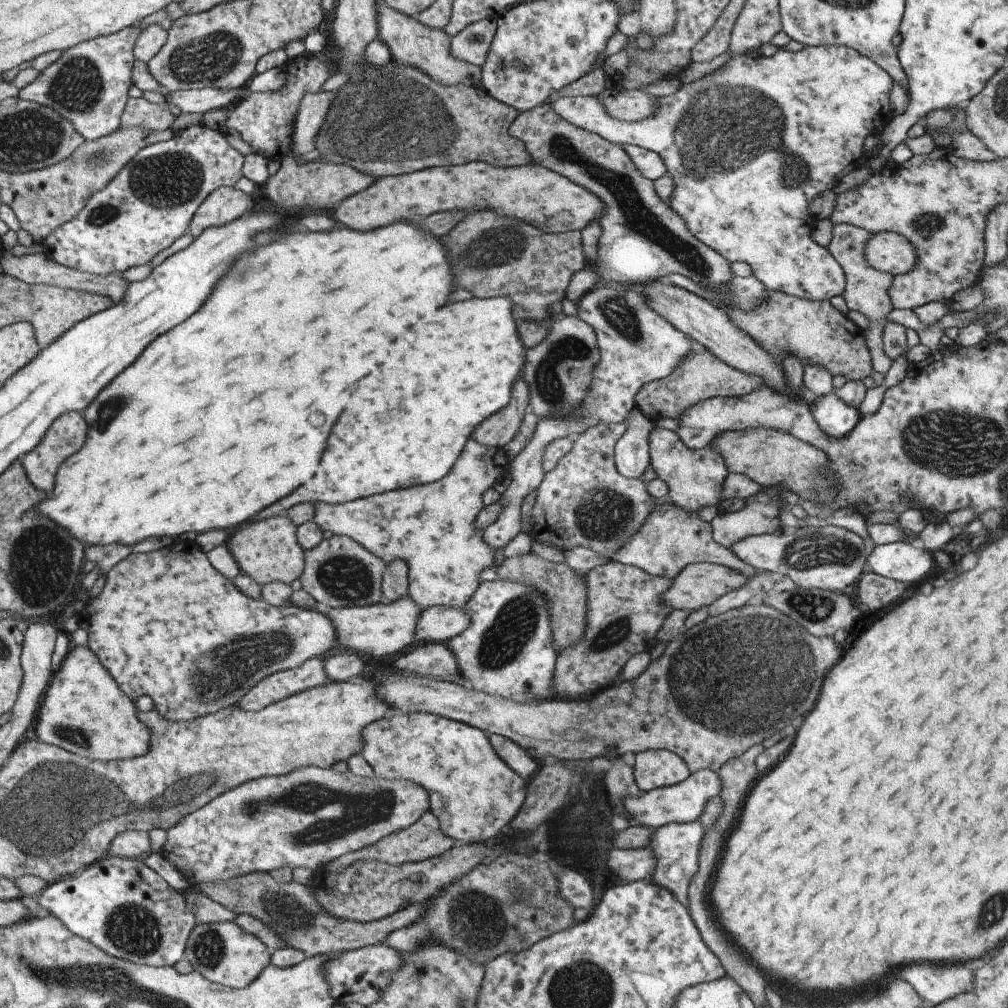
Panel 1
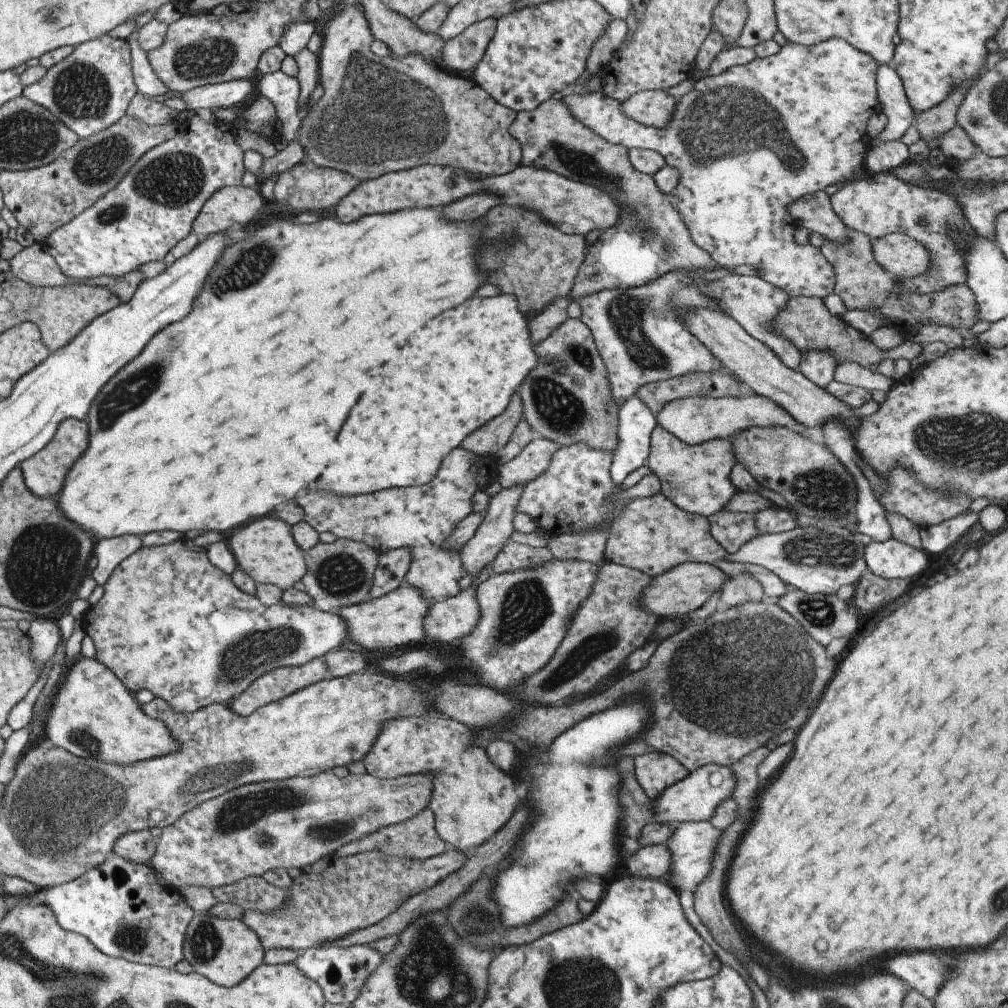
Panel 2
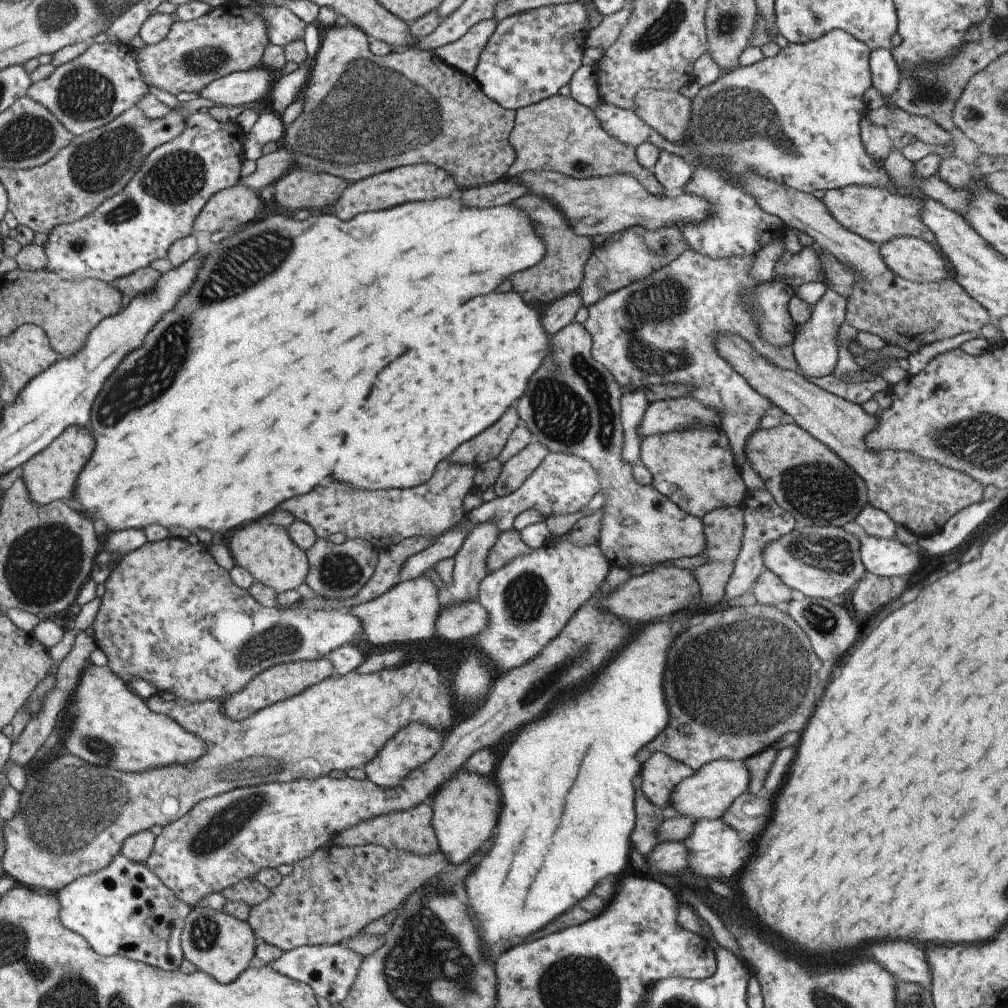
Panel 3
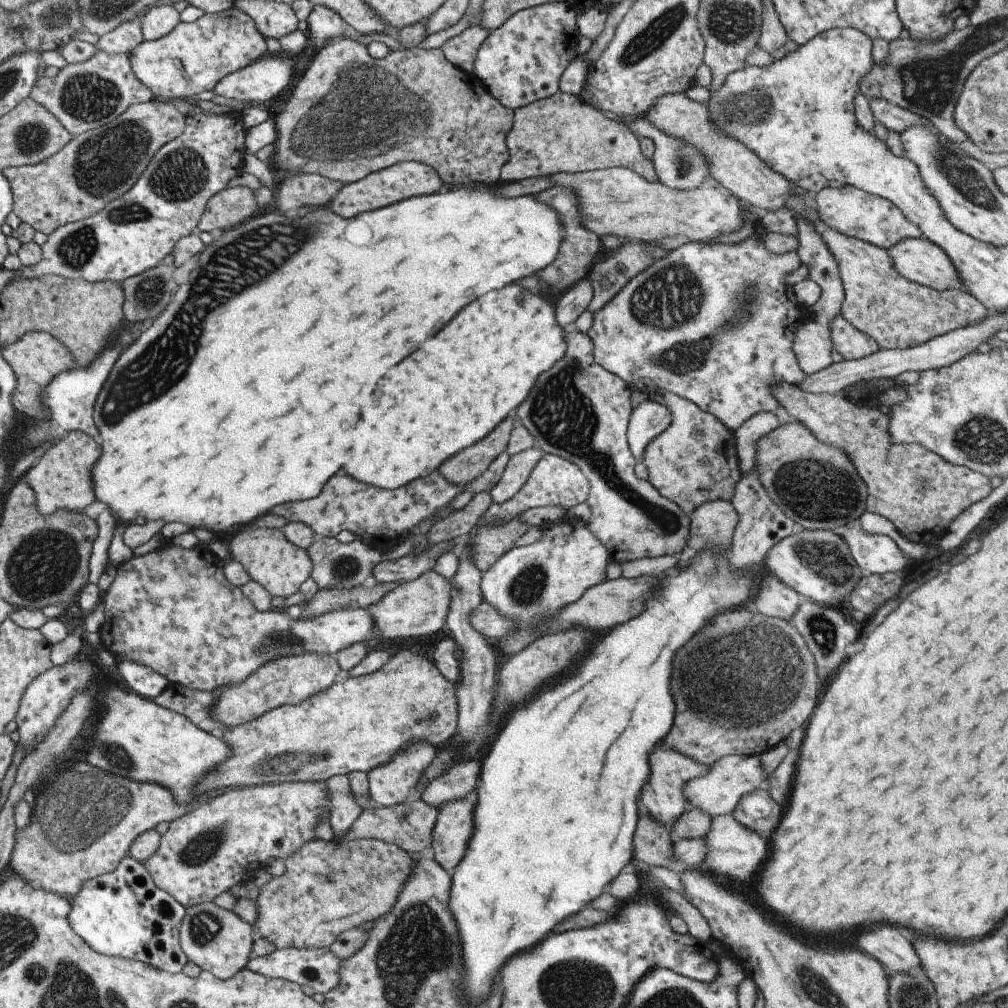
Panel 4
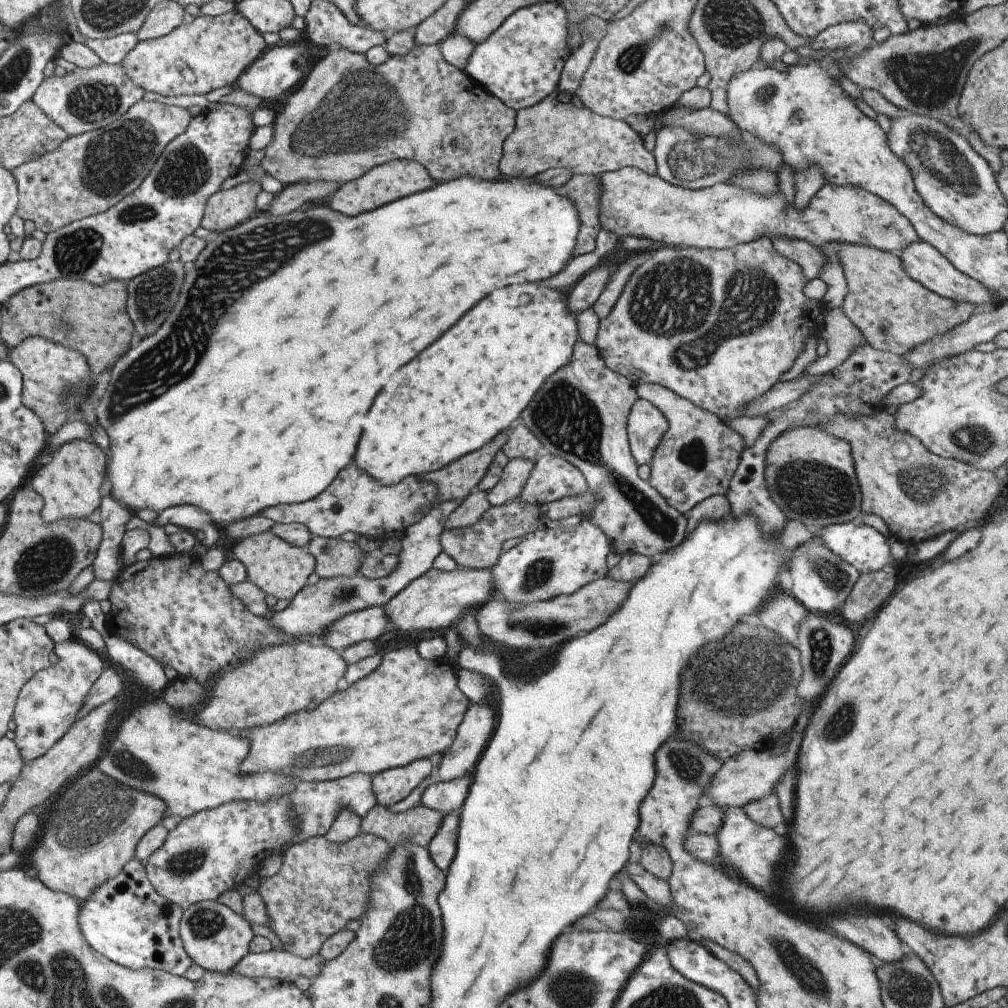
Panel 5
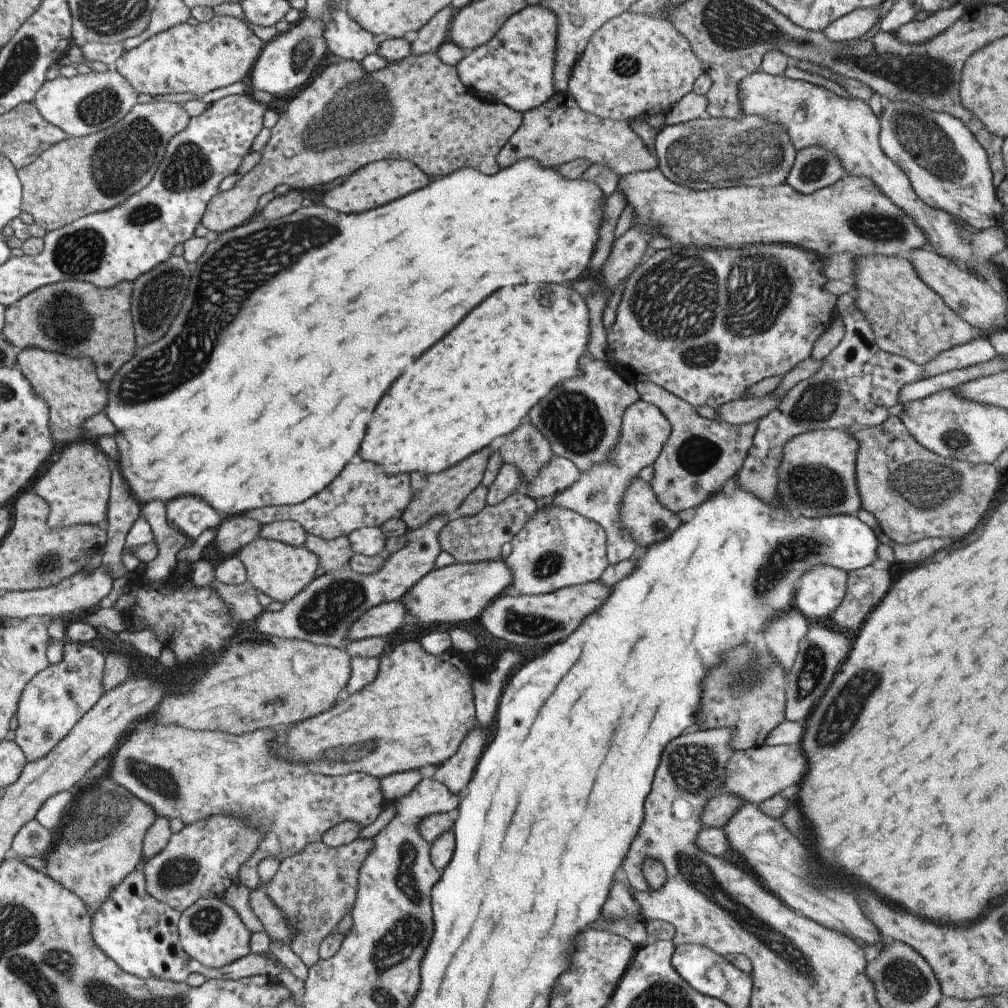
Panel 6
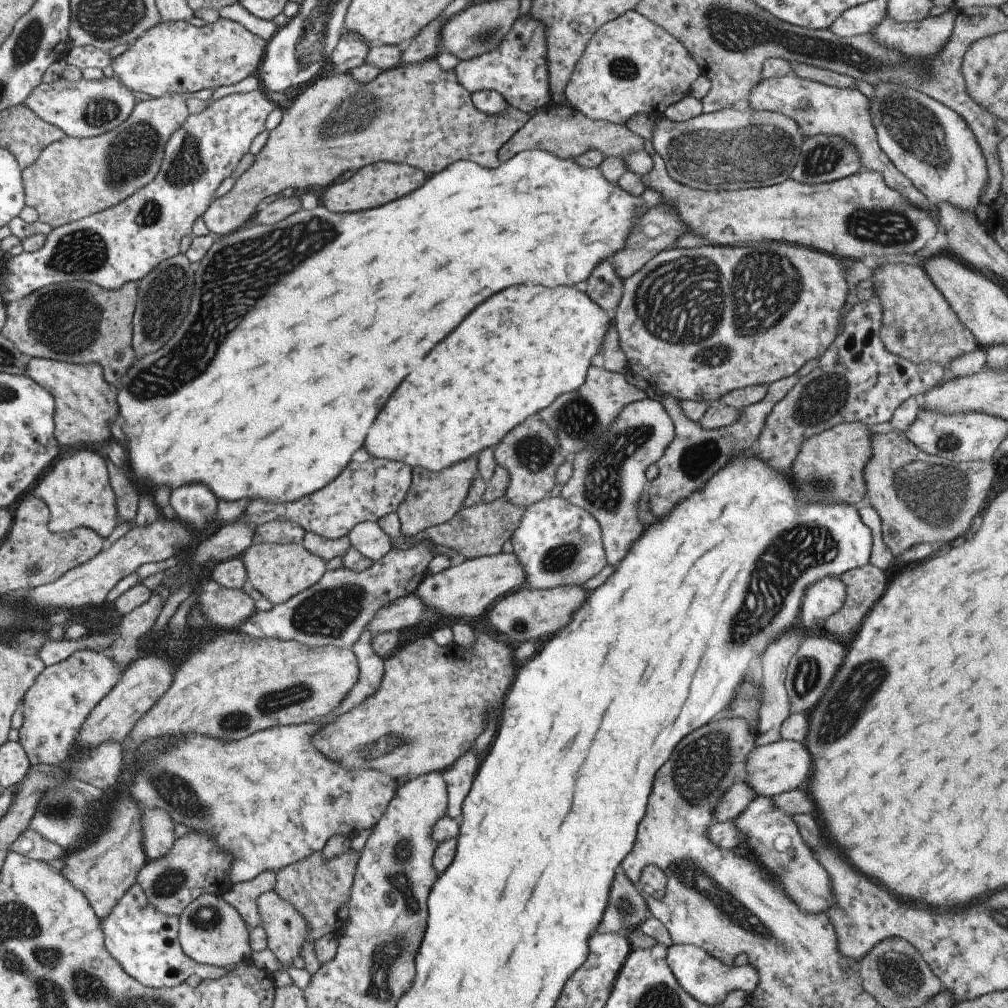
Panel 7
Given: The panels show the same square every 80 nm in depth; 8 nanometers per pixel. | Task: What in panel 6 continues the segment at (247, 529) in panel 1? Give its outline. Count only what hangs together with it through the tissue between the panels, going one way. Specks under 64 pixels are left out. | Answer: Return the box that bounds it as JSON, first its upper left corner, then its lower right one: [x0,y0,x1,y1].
[236,536,318,603]

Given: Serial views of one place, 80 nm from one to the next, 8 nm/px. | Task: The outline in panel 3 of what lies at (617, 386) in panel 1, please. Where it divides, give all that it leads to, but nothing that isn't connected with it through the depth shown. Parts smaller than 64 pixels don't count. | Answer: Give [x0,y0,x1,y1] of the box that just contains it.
[438,248,799,607]

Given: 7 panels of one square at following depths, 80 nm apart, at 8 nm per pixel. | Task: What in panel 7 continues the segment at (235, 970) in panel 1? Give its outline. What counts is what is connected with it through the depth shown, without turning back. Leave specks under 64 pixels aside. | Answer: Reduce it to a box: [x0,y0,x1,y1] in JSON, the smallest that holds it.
[178,893,250,967]

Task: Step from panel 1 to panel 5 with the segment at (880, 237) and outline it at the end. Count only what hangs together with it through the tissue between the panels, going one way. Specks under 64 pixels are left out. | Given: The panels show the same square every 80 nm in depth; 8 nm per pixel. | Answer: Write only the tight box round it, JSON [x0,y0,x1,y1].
[897,238,997,312]

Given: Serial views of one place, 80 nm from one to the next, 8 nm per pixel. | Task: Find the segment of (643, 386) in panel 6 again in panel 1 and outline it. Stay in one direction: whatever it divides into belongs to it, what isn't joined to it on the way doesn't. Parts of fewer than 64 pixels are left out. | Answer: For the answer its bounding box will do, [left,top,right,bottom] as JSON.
[648,427,728,512]

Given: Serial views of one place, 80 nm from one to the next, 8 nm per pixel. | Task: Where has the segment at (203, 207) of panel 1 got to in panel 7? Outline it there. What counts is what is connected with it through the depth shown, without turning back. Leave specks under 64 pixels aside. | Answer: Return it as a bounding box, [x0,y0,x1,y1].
[202,57,530,237]

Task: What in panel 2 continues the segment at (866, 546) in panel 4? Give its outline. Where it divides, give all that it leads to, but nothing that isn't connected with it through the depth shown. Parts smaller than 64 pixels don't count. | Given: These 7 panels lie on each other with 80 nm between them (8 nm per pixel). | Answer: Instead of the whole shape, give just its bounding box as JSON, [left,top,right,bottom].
[863,538,927,579]

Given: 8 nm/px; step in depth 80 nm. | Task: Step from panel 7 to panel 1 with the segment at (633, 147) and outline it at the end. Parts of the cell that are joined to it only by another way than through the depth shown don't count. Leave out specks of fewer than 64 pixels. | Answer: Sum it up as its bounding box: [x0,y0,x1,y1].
[508,101,734,303]

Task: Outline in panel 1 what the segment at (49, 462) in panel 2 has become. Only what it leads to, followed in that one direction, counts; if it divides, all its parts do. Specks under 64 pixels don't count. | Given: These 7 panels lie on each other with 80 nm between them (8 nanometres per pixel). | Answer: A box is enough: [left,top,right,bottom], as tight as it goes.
[21,411,87,494]

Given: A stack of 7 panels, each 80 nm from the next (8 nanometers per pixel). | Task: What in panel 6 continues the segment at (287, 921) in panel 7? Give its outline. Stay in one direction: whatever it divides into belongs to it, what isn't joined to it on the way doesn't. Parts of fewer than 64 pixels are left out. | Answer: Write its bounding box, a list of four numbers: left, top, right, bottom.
[248,888,294,945]

